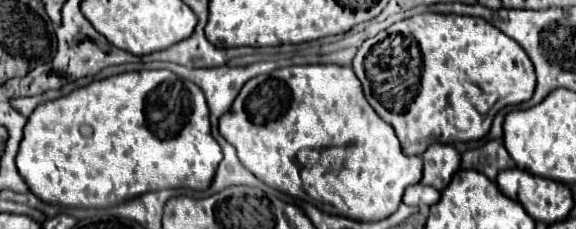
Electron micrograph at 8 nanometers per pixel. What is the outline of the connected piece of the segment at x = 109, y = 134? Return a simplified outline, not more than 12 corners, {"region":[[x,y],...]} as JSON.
{"region":[[134,71],[40,103],[16,167],[44,203],[204,191],[204,93]]}

